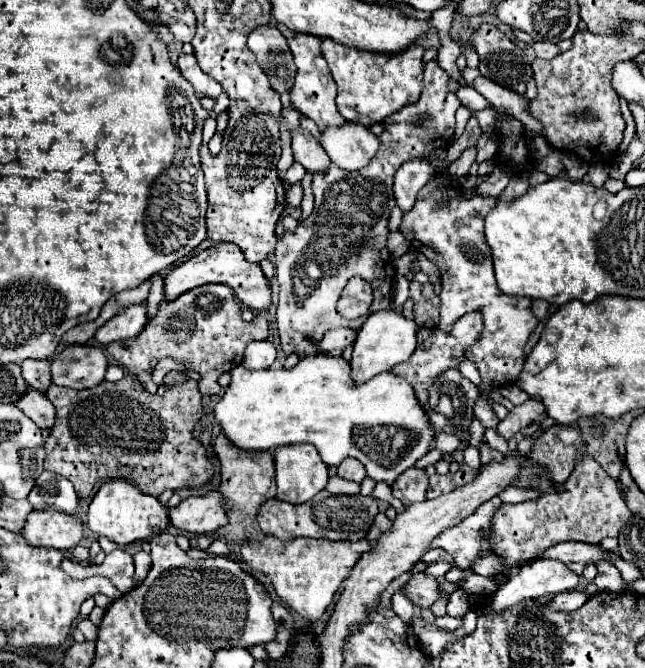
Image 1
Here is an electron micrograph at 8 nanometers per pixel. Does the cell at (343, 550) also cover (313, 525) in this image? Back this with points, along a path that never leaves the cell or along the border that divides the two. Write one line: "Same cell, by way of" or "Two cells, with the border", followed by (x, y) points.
Two cells, with the border (264, 534), (274, 535), (276, 538), (282, 539), (284, 542), (291, 542), (293, 539), (299, 537), (310, 537), (329, 541), (358, 541), (367, 538)

